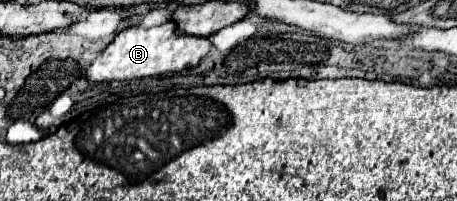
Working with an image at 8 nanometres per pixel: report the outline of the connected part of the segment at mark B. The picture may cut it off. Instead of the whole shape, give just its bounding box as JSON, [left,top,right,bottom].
[87,21,211,83]

